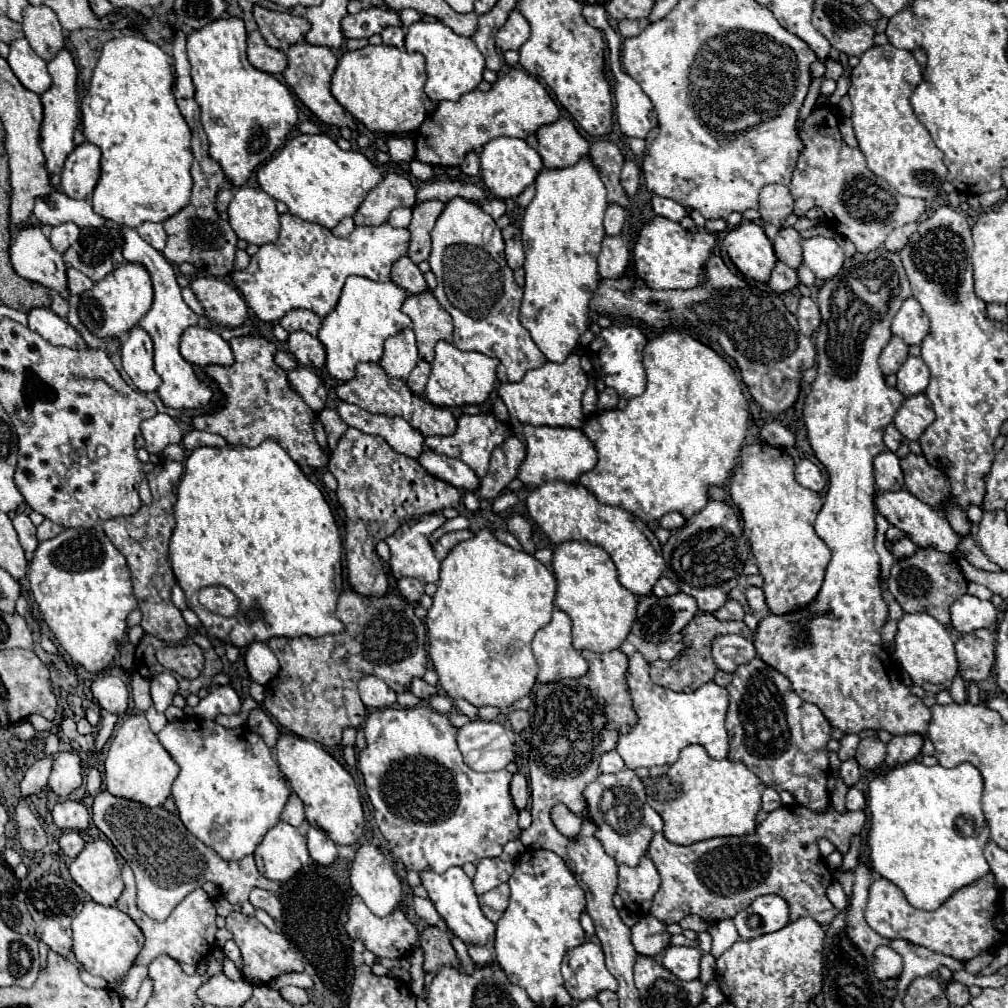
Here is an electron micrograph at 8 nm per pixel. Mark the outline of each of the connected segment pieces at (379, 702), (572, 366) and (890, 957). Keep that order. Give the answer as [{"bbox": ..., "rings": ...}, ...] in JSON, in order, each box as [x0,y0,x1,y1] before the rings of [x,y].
[{"bbox":[358,676,396,710],"rings":[[[364,676],[358,682],[358,692],[368,710],[378,710],[378,708],[396,704],[396,692],[392,688],[388,688],[376,676]]]},{"bbox":[497,352,588,428],"rings":[[[572,352],[564,364],[546,362],[542,368],[526,372],[522,382],[501,384],[497,393],[507,406],[510,416],[516,417],[522,424],[580,428],[584,424],[582,394],[588,382],[588,375],[580,368],[578,354]]]},{"bbox":[874,946,902,980],"rings":[[[878,946],[874,952],[874,974],[878,980],[898,978],[902,972],[902,956],[890,946]]]}]

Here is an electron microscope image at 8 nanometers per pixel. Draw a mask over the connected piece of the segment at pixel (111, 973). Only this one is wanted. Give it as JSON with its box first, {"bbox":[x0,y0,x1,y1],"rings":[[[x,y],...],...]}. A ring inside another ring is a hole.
{"bbox":[72,900,142,982],"rings":[[[94,900],[86,902],[82,912],[72,920],[72,952],[76,960],[94,976],[102,976],[106,982],[120,982],[126,978],[134,958],[142,950],[142,930],[116,906],[102,906]]]}

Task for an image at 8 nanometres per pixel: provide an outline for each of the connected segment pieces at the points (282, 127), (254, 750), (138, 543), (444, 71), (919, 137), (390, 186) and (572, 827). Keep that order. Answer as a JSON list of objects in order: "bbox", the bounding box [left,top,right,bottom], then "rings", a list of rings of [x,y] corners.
[{"bbox":[188,18,298,188],"rings":[[[222,18],[208,24],[202,30],[192,30],[188,34],[188,60],[192,64],[192,80],[196,90],[196,102],[200,104],[202,128],[208,136],[208,154],[216,160],[234,188],[246,184],[250,174],[266,164],[276,150],[286,144],[286,138],[294,124],[298,122],[296,104],[290,90],[278,82],[272,74],[254,68],[246,58],[246,28],[240,18]]]},{"bbox":[158,718,292,862],"rings":[[[188,718],[166,724],[158,732],[158,740],[172,756],[172,760],[180,766],[180,774],[172,784],[172,796],[178,808],[178,816],[188,832],[192,832],[226,862],[252,854],[262,842],[262,836],[268,832],[268,828],[280,820],[280,814],[292,792],[272,756],[272,748],[266,746],[264,738],[244,726],[224,728],[214,720]]]},{"bbox":[104,460,188,642],"rings":[[[162,460],[156,464],[152,472],[146,474],[146,480],[152,490],[152,504],[142,506],[134,516],[124,516],[124,518],[112,518],[104,522],[104,532],[110,538],[110,542],[124,554],[128,568],[132,572],[132,586],[134,594],[138,598],[138,608],[142,612],[142,622],[140,626],[144,628],[146,634],[152,634],[160,638],[162,642],[180,642],[186,638],[188,626],[182,618],[182,612],[172,604],[170,600],[170,590],[174,586],[174,574],[168,562],[168,542],[172,536],[172,530],[176,526],[174,522],[174,504],[176,504],[176,494],[174,486],[178,486],[180,476],[184,472],[182,462],[172,462],[172,460]]]},{"bbox":[404,22,484,102],"rings":[[[414,22],[406,30],[404,42],[406,42],[406,52],[418,52],[426,60],[428,80],[424,92],[432,102],[442,102],[442,100],[454,102],[462,94],[472,92],[480,84],[484,72],[484,56],[472,38],[454,34],[442,22]]]},{"bbox":[848,44,948,200],"rings":[[[884,44],[884,46],[874,46],[860,56],[860,64],[852,68],[852,74],[850,74],[848,96],[854,108],[852,110],[854,134],[858,138],[858,148],[866,156],[868,168],[876,176],[884,178],[890,186],[894,186],[902,196],[934,200],[940,192],[940,186],[946,182],[948,170],[944,164],[944,154],[936,148],[928,130],[914,116],[914,110],[910,106],[910,94],[920,82],[922,82],[922,68],[914,60],[914,56],[908,50],[898,50],[892,44]]]},{"bbox":[354,172,416,226],"rings":[[[390,172],[366,196],[362,206],[354,214],[354,224],[356,226],[362,226],[362,224],[378,226],[388,220],[388,216],[394,208],[398,208],[398,206],[412,208],[414,204],[416,204],[416,186],[408,178],[404,178],[396,172]]]},{"bbox":[550,804,582,840],"rings":[[[556,804],[550,810],[550,816],[552,816],[552,824],[558,828],[560,834],[564,834],[570,840],[576,840],[578,838],[580,828],[582,828],[582,818],[578,814],[574,814],[568,806]]]}]

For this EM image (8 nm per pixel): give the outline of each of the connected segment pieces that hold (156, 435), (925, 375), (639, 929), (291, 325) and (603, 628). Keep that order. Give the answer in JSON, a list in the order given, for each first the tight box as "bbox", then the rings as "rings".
[{"bbox":[142,414,182,454],"rings":[[[156,414],[142,422],[142,436],[146,440],[146,450],[160,454],[168,444],[182,442],[182,430],[168,414]]]},{"bbox":[896,358,930,396],"rings":[[[908,358],[902,368],[898,370],[896,374],[898,378],[898,384],[896,388],[904,394],[904,396],[914,396],[914,394],[920,394],[926,390],[928,382],[930,382],[930,370],[928,366],[924,364],[922,358]]]},{"bbox":[632,914,670,956],"rings":[[[650,914],[642,916],[632,926],[632,944],[636,952],[642,956],[656,956],[658,952],[666,950],[668,940],[670,940],[670,934],[666,932],[664,924]]]},{"bbox":[280,310,322,336],"rings":[[[290,310],[288,314],[284,314],[284,318],[280,320],[280,326],[292,334],[296,330],[304,330],[312,336],[318,334],[320,326],[322,326],[322,318],[318,314],[314,314],[312,310]]]},{"bbox":[552,542,638,652],"rings":[[[562,542],[554,548],[552,570],[558,582],[556,606],[572,620],[572,646],[578,652],[610,652],[620,648],[630,634],[638,600],[618,582],[610,556],[602,552],[602,548],[586,542]]]}]

